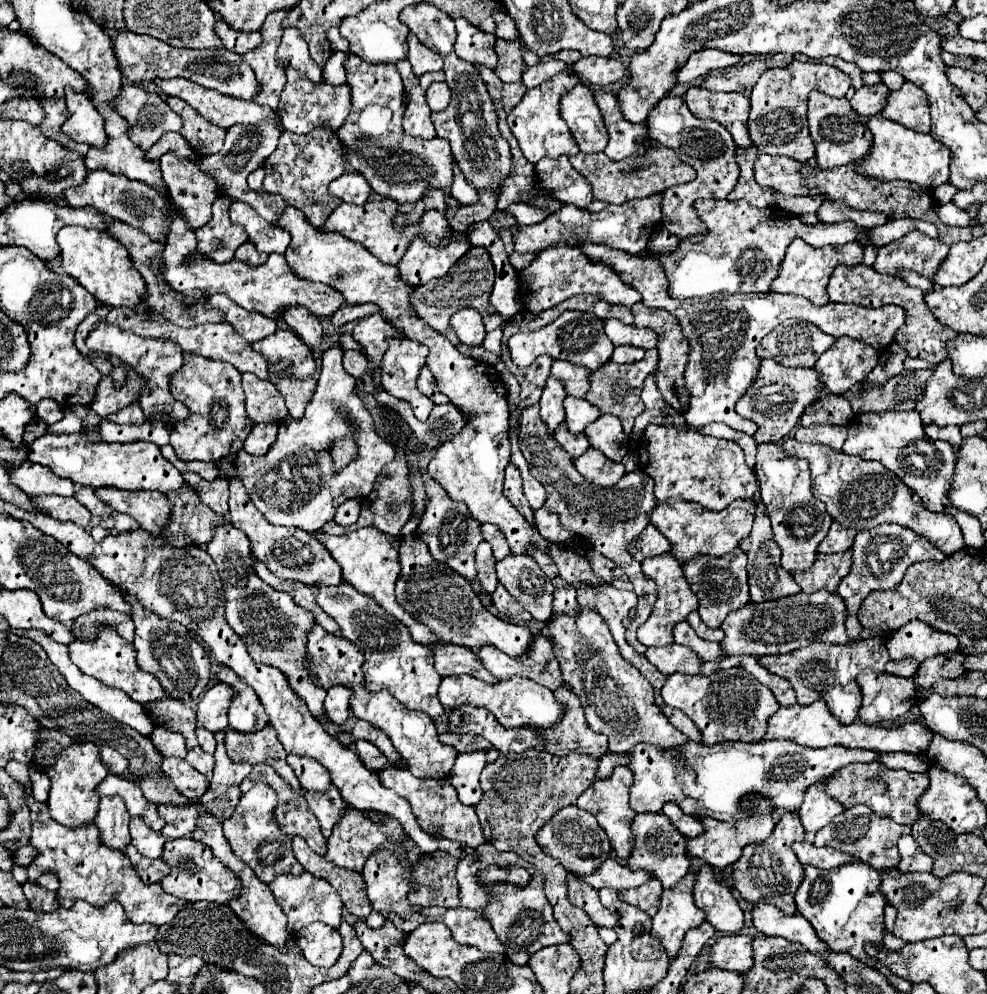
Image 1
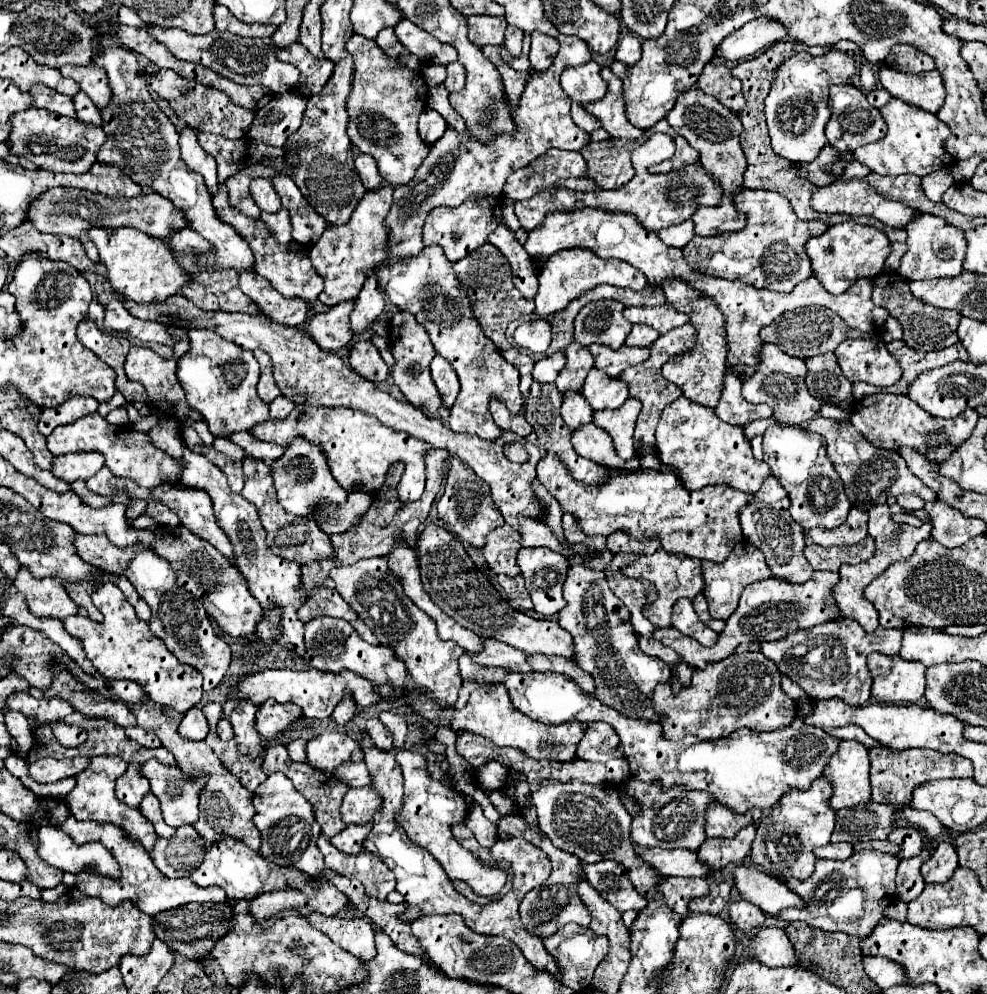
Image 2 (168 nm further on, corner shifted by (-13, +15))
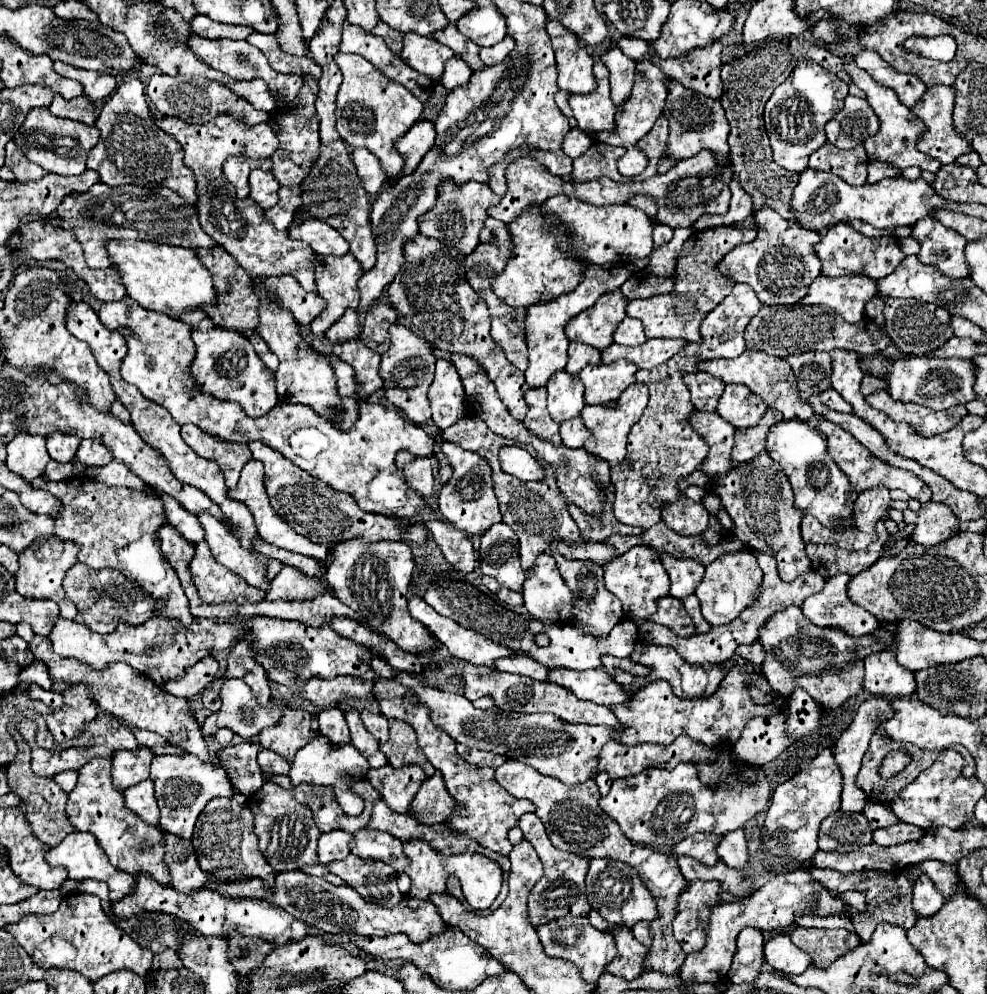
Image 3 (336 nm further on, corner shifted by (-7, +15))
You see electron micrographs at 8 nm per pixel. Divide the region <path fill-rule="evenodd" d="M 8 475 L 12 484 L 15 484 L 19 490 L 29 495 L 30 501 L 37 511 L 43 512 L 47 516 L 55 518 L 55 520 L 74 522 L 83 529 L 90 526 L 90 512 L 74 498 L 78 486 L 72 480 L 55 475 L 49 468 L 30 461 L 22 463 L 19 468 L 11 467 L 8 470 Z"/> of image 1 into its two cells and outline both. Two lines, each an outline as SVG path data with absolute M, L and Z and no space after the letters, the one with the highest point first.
M24 462L19 468L8 470L11 483L29 497L55 494L74 497L78 486L72 480L55 475L49 468L34 462Z
M50 494L30 497L30 501L37 511L43 512L55 520L74 522L83 529L90 526L89 510L74 497Z

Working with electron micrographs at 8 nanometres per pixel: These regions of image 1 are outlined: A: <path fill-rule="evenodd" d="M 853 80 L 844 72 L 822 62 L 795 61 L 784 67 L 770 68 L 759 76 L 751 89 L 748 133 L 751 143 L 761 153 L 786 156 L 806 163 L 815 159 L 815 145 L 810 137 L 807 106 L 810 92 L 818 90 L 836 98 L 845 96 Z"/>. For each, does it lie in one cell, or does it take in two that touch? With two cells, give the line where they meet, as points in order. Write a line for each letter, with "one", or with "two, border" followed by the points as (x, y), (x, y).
A: one

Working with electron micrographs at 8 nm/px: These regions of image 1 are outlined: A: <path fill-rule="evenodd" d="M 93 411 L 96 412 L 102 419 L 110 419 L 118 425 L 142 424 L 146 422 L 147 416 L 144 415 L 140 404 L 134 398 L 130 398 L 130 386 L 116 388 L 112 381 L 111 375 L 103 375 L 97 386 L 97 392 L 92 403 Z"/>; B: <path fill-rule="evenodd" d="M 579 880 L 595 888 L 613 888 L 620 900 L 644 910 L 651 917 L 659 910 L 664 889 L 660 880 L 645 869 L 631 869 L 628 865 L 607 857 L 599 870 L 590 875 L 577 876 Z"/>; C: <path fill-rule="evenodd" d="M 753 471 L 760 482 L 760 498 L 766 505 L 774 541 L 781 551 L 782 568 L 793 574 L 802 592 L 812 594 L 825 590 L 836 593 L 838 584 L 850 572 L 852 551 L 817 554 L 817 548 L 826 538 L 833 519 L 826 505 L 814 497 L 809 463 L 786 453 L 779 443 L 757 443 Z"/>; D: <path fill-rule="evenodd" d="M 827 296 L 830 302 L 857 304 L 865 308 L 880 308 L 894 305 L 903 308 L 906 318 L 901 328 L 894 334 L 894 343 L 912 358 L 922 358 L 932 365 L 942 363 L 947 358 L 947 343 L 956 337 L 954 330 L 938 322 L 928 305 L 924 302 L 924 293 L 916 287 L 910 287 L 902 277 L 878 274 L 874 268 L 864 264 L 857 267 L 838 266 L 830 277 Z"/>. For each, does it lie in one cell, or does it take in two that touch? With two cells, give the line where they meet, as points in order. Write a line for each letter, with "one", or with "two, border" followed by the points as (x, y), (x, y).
A: two, border (136, 401), (118, 409), (107, 418)
B: two, border (652, 877), (637, 887), (618, 891)
C: two, border (817, 554), (813, 562), (806, 569), (796, 570), (792, 573)
D: one

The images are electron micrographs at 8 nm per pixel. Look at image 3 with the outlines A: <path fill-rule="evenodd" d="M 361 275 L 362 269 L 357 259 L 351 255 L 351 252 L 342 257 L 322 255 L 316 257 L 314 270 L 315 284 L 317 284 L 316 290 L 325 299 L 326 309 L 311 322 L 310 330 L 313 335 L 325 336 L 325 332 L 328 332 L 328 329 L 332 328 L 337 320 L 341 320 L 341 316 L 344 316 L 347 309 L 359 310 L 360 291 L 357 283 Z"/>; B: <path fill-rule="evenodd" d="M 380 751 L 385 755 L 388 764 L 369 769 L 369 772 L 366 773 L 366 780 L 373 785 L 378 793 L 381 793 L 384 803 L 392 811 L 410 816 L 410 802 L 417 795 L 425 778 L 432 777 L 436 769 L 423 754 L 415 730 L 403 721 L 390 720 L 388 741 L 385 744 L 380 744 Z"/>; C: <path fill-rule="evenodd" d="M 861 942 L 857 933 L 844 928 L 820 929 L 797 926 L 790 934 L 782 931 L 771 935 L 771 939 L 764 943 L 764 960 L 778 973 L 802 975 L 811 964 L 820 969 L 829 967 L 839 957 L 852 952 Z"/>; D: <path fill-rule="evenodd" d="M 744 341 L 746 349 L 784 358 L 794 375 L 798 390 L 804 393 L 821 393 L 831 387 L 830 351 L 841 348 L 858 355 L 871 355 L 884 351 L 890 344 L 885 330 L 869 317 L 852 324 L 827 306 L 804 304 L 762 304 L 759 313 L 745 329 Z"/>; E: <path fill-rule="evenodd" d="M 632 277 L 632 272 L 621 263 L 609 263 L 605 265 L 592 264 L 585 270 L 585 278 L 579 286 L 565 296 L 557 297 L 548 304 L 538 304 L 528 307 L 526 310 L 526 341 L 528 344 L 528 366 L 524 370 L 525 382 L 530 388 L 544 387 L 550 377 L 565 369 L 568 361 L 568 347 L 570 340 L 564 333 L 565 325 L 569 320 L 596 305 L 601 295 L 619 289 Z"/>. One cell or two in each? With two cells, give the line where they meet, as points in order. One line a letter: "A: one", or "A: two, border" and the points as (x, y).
A: one
B: two, border (388, 764), (394, 768), (416, 764), (426, 777)
C: two, border (790, 934), (791, 940), (810, 957), (812, 963)
D: two, border (829, 352), (806, 350), (783, 357)
E: one

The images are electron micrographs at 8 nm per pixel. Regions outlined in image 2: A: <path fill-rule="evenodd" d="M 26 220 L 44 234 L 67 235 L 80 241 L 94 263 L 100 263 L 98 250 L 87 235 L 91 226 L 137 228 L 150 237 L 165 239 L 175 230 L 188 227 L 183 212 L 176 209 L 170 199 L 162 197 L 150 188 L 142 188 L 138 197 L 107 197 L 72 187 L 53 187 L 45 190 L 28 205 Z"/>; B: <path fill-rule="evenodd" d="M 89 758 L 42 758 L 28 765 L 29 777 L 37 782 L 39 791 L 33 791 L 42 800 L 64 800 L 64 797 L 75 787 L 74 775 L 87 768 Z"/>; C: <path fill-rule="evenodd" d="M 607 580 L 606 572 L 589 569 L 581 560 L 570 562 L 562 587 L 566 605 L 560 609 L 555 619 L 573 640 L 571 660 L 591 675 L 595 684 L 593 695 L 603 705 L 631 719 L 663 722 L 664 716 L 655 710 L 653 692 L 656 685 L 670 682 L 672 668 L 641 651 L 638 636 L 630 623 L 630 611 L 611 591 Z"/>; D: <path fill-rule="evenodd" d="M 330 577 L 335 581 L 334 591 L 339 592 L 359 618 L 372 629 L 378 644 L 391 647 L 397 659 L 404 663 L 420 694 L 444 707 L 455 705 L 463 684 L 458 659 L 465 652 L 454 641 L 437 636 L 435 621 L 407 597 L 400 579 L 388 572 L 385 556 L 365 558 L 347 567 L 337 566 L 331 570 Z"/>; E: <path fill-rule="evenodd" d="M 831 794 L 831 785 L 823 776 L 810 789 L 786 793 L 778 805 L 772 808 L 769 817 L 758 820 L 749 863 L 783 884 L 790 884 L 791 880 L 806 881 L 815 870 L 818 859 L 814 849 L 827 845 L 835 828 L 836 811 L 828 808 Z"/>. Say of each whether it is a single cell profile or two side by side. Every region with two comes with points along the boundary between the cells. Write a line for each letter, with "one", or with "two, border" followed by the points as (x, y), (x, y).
A: one
B: two, border (73, 777), (60, 776), (54, 781), (43, 783)
C: one
D: one
E: one

